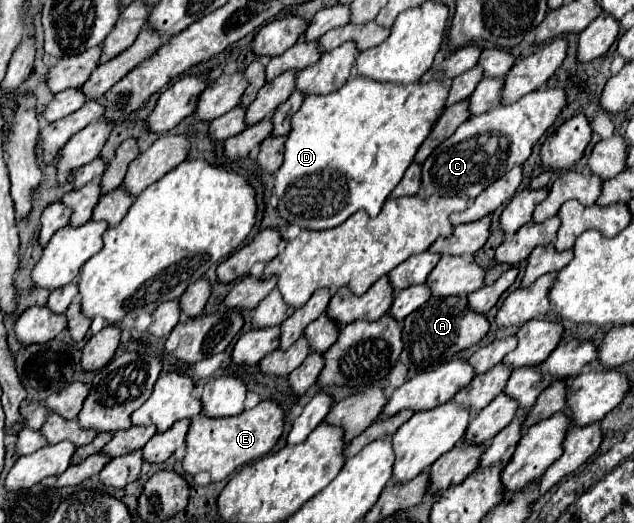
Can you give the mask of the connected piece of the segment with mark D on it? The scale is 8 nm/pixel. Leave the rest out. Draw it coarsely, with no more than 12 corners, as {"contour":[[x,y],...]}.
{"contour":[[356,76],[308,96],[274,172],[280,218],[376,216],[450,80]]}

